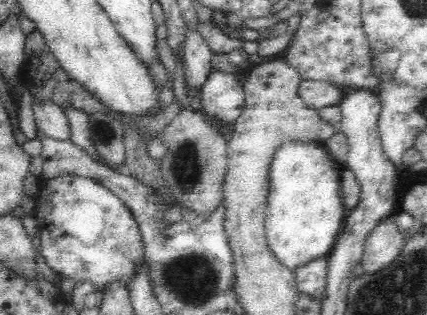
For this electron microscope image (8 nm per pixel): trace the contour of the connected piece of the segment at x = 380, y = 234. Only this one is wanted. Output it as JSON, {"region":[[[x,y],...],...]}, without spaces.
{"region":[[[385,217],[367,235],[360,258],[364,272],[371,274],[391,264],[400,255],[405,241],[394,217]]]}

